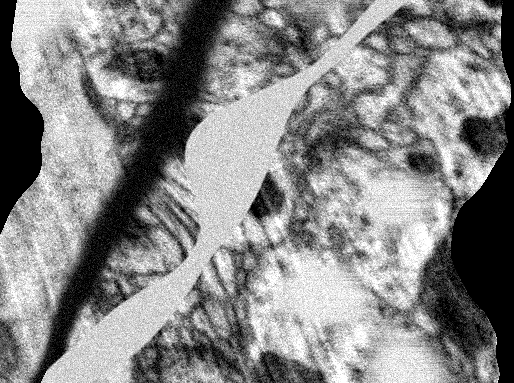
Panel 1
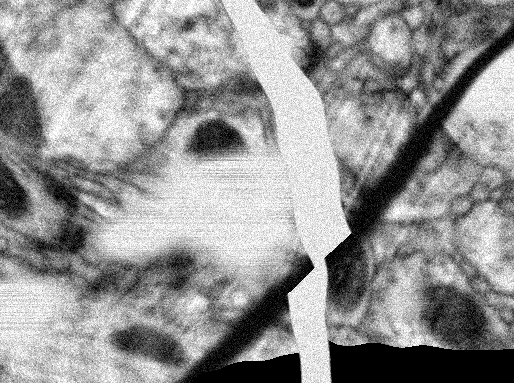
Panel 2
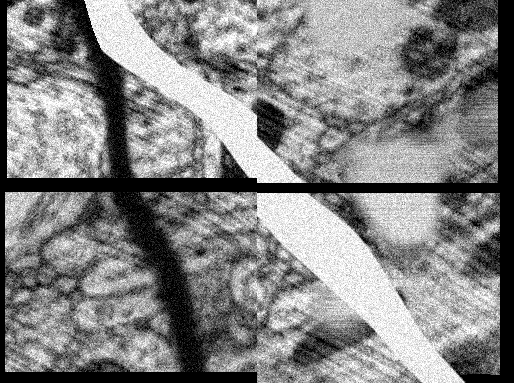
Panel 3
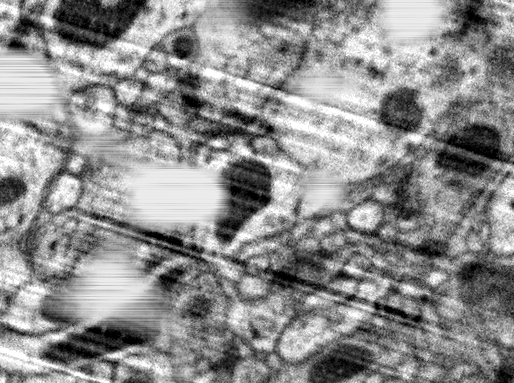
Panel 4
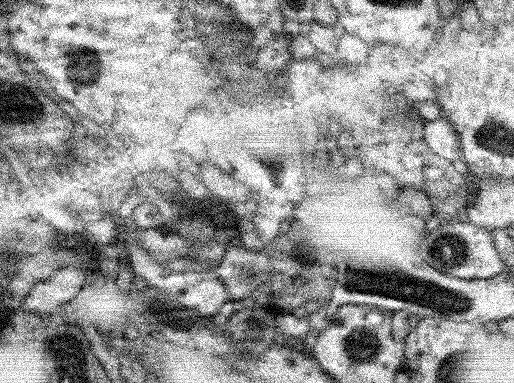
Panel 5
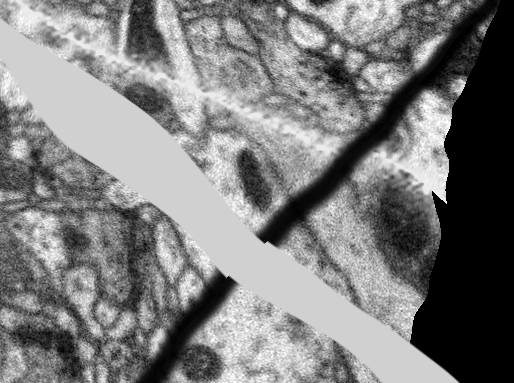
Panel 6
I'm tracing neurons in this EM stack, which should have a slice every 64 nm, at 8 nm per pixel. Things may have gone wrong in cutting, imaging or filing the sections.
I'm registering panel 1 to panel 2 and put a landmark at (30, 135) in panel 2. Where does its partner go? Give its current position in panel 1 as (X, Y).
(269, 366)

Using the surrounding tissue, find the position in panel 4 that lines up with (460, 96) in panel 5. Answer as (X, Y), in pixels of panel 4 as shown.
(42, 152)

